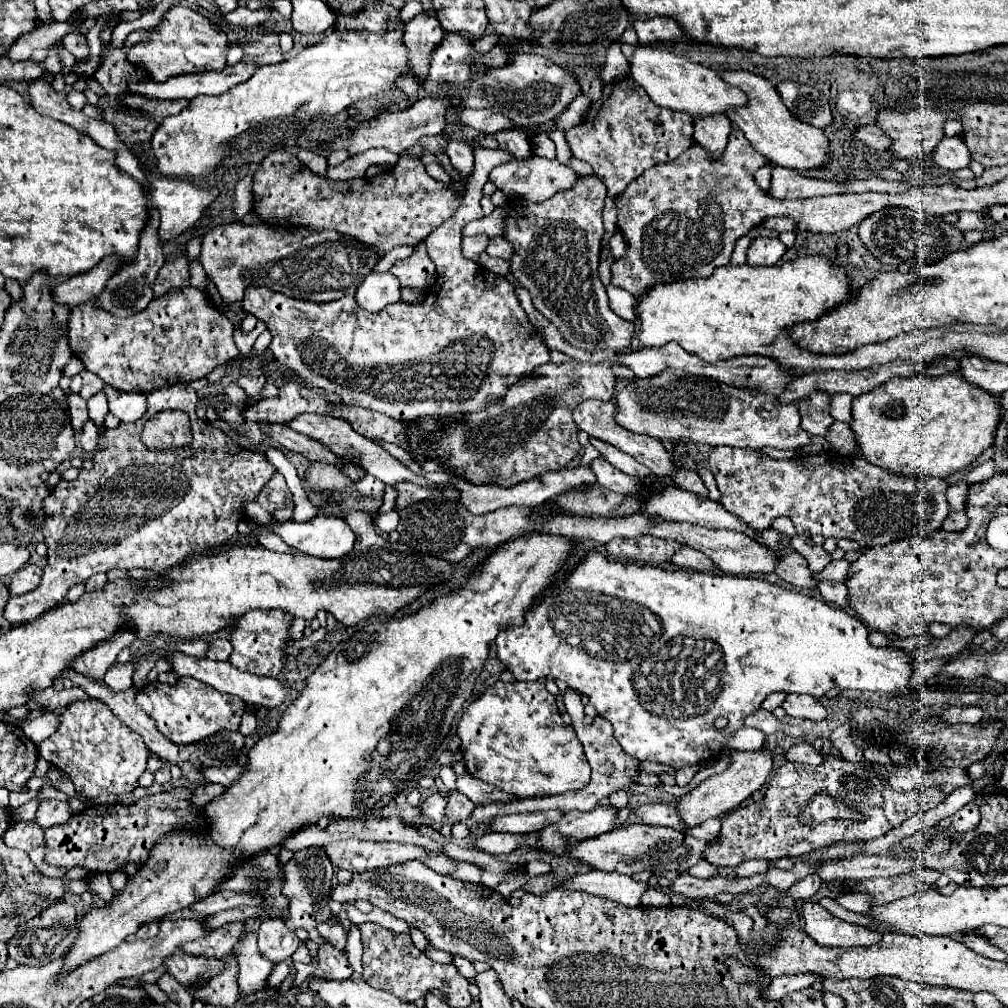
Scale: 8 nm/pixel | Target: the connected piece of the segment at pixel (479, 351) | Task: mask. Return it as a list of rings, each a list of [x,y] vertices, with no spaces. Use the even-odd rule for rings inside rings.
[[[474,147],[474,175],[472,175],[472,183],[468,183],[466,187],[466,193],[464,193],[464,199],[460,199],[460,207],[454,211],[452,219],[448,219],[446,223],[442,223],[436,231],[432,231],[426,239],[424,239],[424,245],[428,249],[428,255],[430,259],[434,261],[436,265],[437,279],[430,291],[430,295],[426,297],[426,301],[422,305],[410,305],[410,303],[404,303],[404,301],[398,301],[398,303],[392,303],[392,305],[386,305],[382,311],[378,313],[370,313],[370,311],[364,311],[358,307],[356,299],[354,297],[342,297],[338,301],[332,301],[332,303],[312,303],[312,301],[298,301],[298,299],[290,299],[282,293],[276,293],[276,291],[270,291],[270,289],[246,289],[246,295],[244,295],[244,301],[242,301],[242,307],[244,311],[256,315],[258,319],[262,319],[268,327],[268,331],[272,333],[272,343],[270,343],[270,351],[272,355],[276,357],[278,363],[282,363],[284,367],[296,371],[308,385],[312,387],[318,387],[318,389],[324,389],[326,393],[336,393],[344,405],[358,405],[358,407],[366,407],[366,409],[372,409],[372,411],[378,411],[378,413],[386,413],[386,415],[392,415],[394,419],[416,419],[416,417],[426,417],[426,415],[456,415],[456,413],[474,413],[474,411],[482,411],[486,409],[492,401],[504,397],[504,393],[508,391],[508,387],[512,387],[514,383],[518,383],[522,379],[524,373],[530,373],[534,367],[542,365],[542,363],[548,363],[550,361],[550,351],[542,339],[540,333],[536,333],[536,329],[532,327],[532,323],[528,321],[524,309],[520,307],[520,301],[516,299],[516,293],[514,293],[514,287],[502,277],[502,275],[494,275],[490,271],[486,271],[484,267],[476,265],[474,261],[466,259],[462,255],[462,229],[466,223],[474,221],[474,219],[482,219],[484,213],[482,213],[482,207],[480,207],[480,199],[482,199],[482,189],[484,189],[484,183],[488,181],[488,175],[490,171],[496,167],[496,165],[502,165],[502,163],[508,163],[512,157],[502,151],[502,149],[482,149],[482,147]]]

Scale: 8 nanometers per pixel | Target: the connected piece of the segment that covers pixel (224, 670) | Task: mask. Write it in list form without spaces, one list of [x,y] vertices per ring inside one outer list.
[[[174,653],[172,657],[168,657],[168,661],[172,663],[174,671],[178,675],[188,675],[194,677],[210,687],[214,687],[220,693],[228,693],[228,695],[236,695],[240,697],[244,703],[252,703],[256,707],[280,707],[284,703],[284,699],[290,693],[290,687],[284,685],[278,679],[272,677],[258,677],[258,675],[250,675],[250,673],[242,673],[236,667],[232,667],[230,663],[222,663],[222,661],[210,661],[210,659],[198,659],[198,657],[190,657],[184,653]]]

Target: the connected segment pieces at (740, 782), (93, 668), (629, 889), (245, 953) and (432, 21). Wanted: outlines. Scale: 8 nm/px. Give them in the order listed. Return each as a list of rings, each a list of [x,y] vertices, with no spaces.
[[[768,749],[732,751],[730,753],[730,763],[728,763],[724,773],[708,777],[696,789],[692,789],[690,793],[682,795],[676,801],[682,823],[686,827],[696,827],[696,825],[700,825],[702,821],[706,821],[710,817],[720,817],[722,813],[728,813],[728,811],[736,809],[744,799],[748,799],[754,791],[758,791],[766,783],[770,771],[772,771],[772,751],[768,751]]]
[[[122,629],[108,643],[100,643],[94,649],[76,657],[70,667],[80,675],[102,681],[106,671],[110,669],[110,665],[116,661],[116,655],[120,653],[120,649],[130,647],[132,641],[134,641],[134,631],[132,629]]]
[[[604,871],[574,875],[564,881],[558,881],[556,885],[564,889],[574,889],[574,891],[606,897],[626,907],[638,907],[642,893],[648,889],[646,883],[638,883],[628,875],[616,875],[616,873],[604,873]]]
[[[256,931],[244,933],[244,937],[236,945],[236,961],[240,967],[240,993],[252,995],[266,987],[266,979],[272,971],[272,961],[260,955],[256,945]]]
[[[420,13],[410,23],[406,23],[404,41],[408,43],[408,63],[412,63],[412,75],[416,77],[416,81],[428,75],[428,55],[442,37],[444,31],[438,19],[428,13]]]

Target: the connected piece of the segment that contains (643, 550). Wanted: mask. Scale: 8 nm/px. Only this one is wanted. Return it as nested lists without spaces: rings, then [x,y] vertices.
[[[638,537],[638,539],[612,539],[606,545],[606,551],[614,559],[626,559],[626,561],[638,561],[638,563],[650,563],[650,565],[664,565],[670,563],[672,555],[682,545],[678,541],[670,539],[658,539],[658,537]]]

